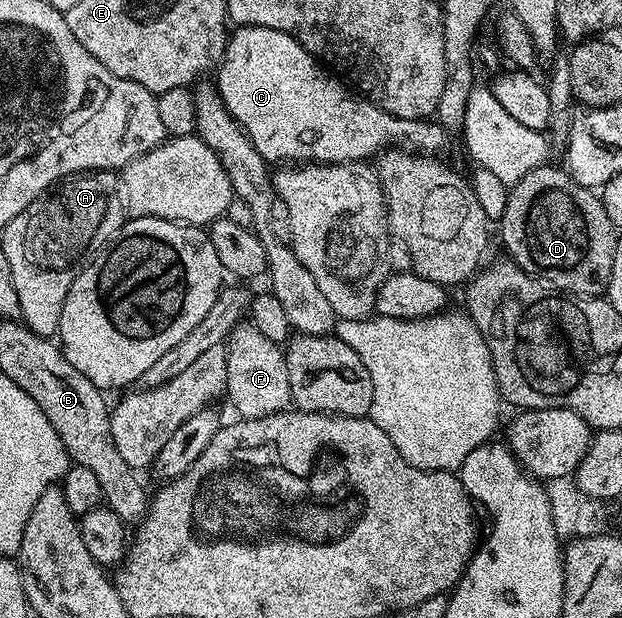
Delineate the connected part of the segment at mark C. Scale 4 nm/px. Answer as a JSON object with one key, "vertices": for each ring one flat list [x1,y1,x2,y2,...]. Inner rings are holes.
{"vertices":[[238,26,228,38,223,60,216,72,215,86,226,109,242,126,258,153,268,163,279,161,275,163,340,165,346,161,367,161,392,143,422,151,427,155,435,155,438,154,439,144,445,137,444,129,434,120,410,121,389,115,384,109,378,109,372,101,362,95,356,95,338,76,328,72,312,57,308,49,297,43,295,37,272,28]]}

